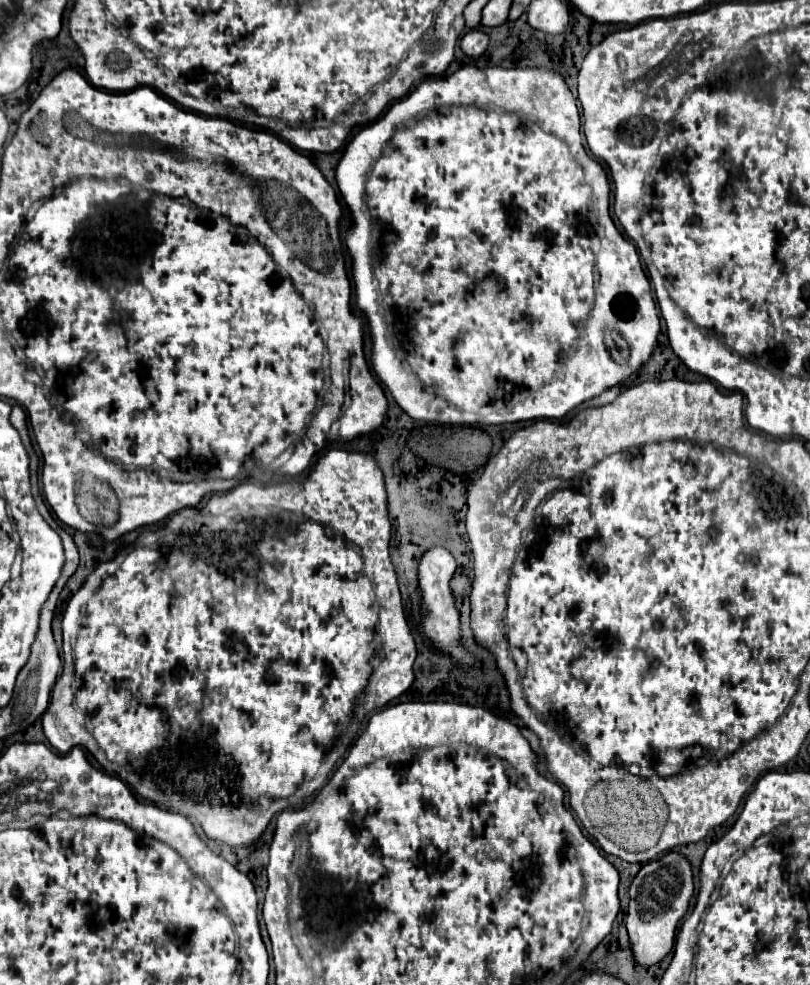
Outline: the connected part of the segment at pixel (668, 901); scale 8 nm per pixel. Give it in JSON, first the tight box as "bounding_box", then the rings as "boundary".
{"bounding_box":[625,853,693,967],"boundary":[[[667,853],[659,861],[651,861],[641,867],[629,887],[629,911],[625,917],[629,947],[633,959],[641,967],[659,963],[673,947],[677,925],[689,909],[693,897],[693,873],[691,863],[679,853]]]}

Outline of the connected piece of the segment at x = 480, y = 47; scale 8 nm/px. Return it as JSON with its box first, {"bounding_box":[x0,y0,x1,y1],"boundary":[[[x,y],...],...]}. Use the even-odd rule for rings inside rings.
{"bounding_box":[461,29,489,57],"boundary":[[[471,29],[461,39],[461,49],[467,57],[479,57],[485,53],[487,43],[489,43],[489,37],[481,29]]]}

